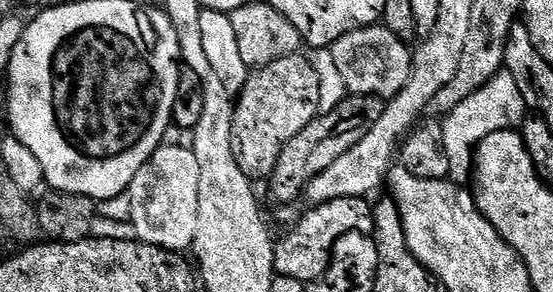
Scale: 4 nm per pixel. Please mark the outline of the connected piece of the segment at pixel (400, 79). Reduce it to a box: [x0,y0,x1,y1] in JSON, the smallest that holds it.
[330,26,411,98]

